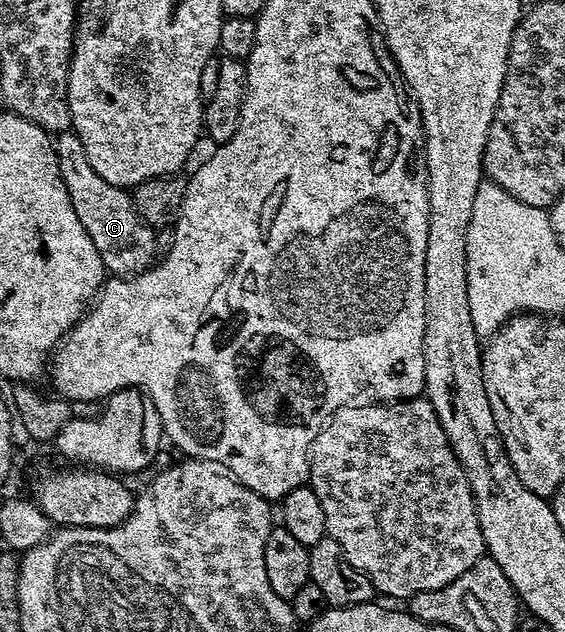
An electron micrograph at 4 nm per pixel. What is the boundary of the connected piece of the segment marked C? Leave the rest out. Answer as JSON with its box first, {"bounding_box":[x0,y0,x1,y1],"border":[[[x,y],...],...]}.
{"bounding_box":[53,130,157,277],"border":[[[74,130],[58,132],[53,142],[61,181],[65,181],[65,189],[69,189],[69,201],[73,201],[81,225],[85,225],[85,233],[89,233],[93,245],[97,245],[104,268],[115,277],[130,277],[147,270],[157,255],[149,238],[153,229],[135,212],[130,194],[124,188],[105,181],[105,177],[100,177],[97,169],[89,165],[89,157],[85,157],[85,149]]]}

